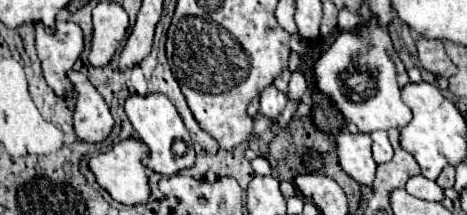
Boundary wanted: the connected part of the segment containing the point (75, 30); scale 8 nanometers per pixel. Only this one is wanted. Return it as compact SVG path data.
M57 17L57 31L47 33L43 23L35 23L37 29L37 55L43 65L47 85L59 97L75 97L75 89L67 77L79 55L83 53L83 31L77 23Z

